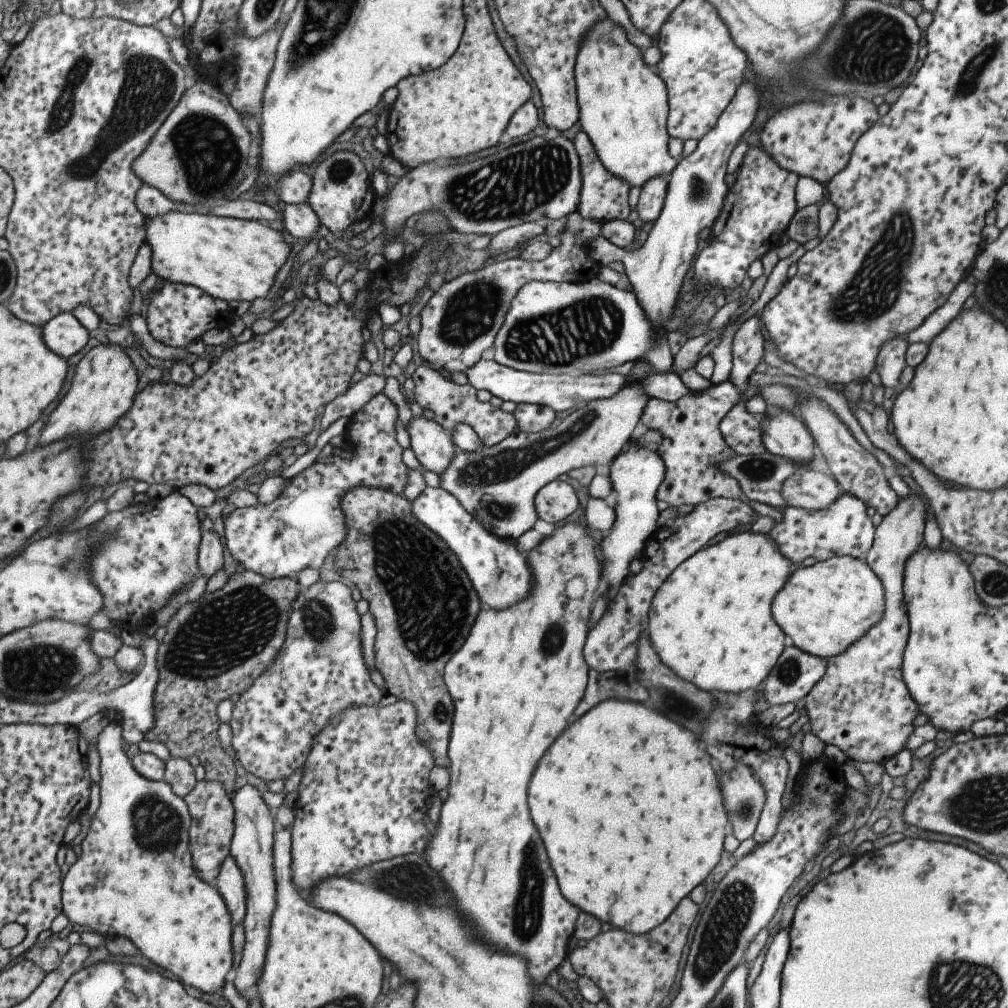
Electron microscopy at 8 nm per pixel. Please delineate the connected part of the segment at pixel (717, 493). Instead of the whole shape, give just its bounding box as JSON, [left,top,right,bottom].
[640,380,797,506]

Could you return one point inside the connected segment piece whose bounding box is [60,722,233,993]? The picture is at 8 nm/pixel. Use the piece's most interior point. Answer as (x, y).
(133, 877)

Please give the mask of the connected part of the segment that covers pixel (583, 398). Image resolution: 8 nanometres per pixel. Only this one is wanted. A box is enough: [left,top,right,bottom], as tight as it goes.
[465,355,626,412]

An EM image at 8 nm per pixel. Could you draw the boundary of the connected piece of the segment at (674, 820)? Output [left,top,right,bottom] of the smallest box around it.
[527,700,728,935]

